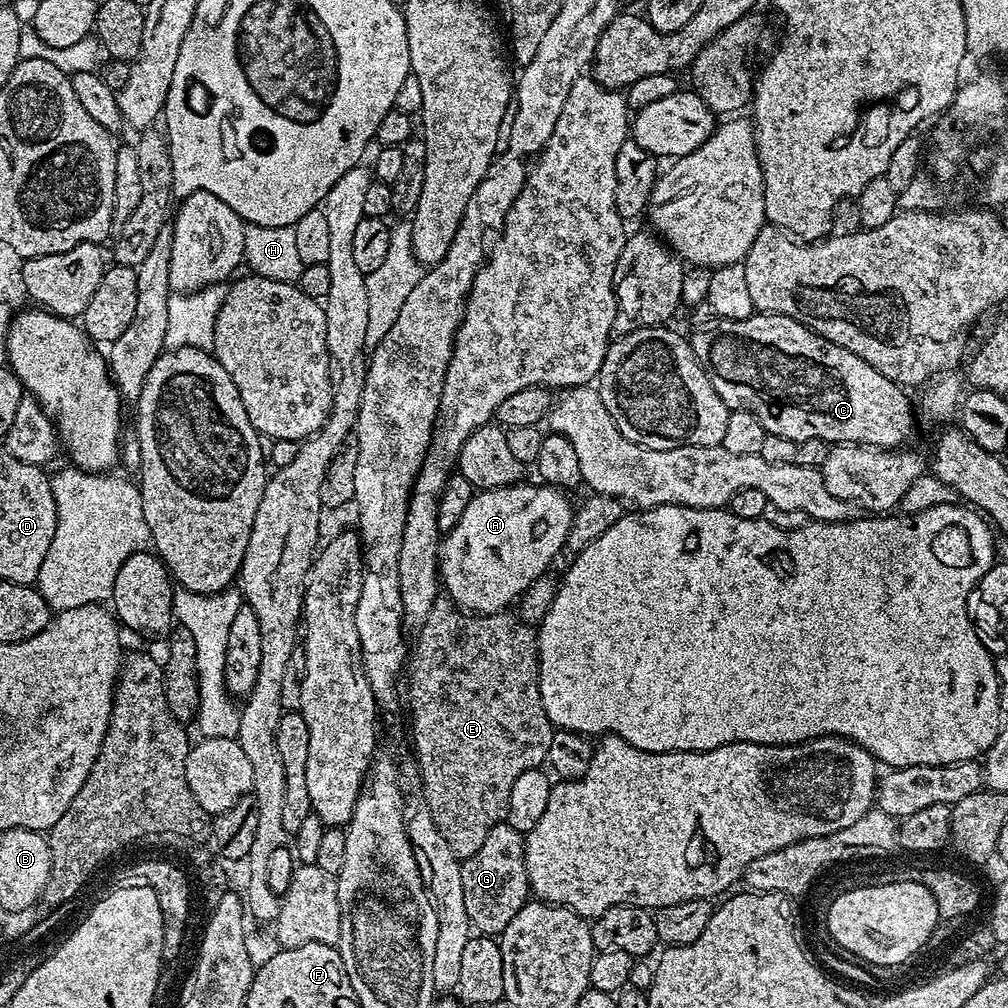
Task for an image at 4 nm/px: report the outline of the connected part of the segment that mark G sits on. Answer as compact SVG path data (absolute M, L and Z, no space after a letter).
M507 822L498 823L482 842L481 849L461 863L466 912L477 933L499 937L506 926L510 926L510 918L514 918L530 899L524 838L525 833L514 830L514 826Z

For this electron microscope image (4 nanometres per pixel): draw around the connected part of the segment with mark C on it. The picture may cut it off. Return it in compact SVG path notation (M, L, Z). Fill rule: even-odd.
M753 314L741 320L721 320L713 332L699 339L694 344L696 354L708 369L718 398L730 410L741 408L754 414L767 435L790 438L797 444L806 442L806 438L822 438L830 446L866 444L889 450L907 445L904 443L912 436L914 404L908 401L909 393L886 374L878 374L870 362L862 362L858 354L850 354L850 350L822 338L794 318Z

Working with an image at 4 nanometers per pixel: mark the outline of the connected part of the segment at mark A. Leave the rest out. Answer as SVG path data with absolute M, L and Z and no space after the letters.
M551 486L541 487L541 492L535 492L534 489L528 488L525 492L519 492L519 487L506 487L496 490L484 490L484 493L473 495L470 506L466 508L462 514L462 518L456 523L455 531L460 532L460 541L456 544L456 576L460 579L460 584L464 588L452 588L446 592L447 599L451 600L457 608L467 610L473 614L491 614L493 612L504 612L507 604L519 601L524 589L529 588L533 582L539 578L547 568L553 567L556 555L564 548L564 543L568 540L568 532L570 536L570 508L568 512L568 500L563 491L557 490Z

